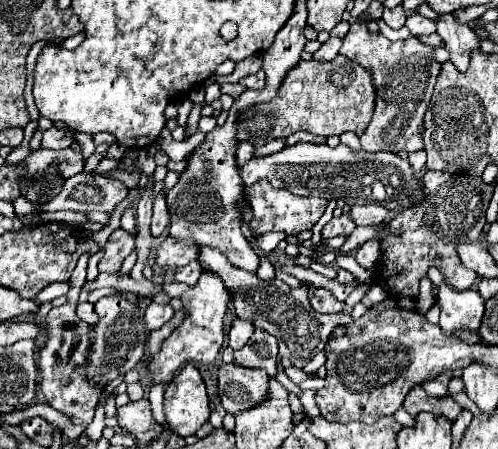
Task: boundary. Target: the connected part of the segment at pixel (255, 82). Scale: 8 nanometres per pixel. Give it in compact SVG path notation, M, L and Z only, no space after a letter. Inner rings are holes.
M259 71L259 73L255 73L255 75L243 77L241 83L243 83L245 87L249 87L249 89L263 89L263 85L265 85L265 73Z

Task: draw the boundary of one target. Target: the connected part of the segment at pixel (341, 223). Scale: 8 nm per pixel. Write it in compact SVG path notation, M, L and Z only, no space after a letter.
M343 213L339 217L333 217L325 227L323 227L323 237L335 237L335 235L351 235L355 229L355 221L351 219L351 215Z

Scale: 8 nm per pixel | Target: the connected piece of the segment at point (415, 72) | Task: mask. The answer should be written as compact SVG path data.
M351 23L349 33L343 37L341 51L351 61L363 65L371 71L373 83L377 89L375 115L361 135L363 151L419 151L423 149L421 131L423 131L423 115L427 103L433 93L435 77L441 69L433 55L433 47L423 45L419 39L409 37L405 41L391 43L383 35L373 35L365 23Z

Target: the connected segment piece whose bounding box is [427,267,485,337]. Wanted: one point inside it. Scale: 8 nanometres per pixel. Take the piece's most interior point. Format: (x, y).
(459, 309)

